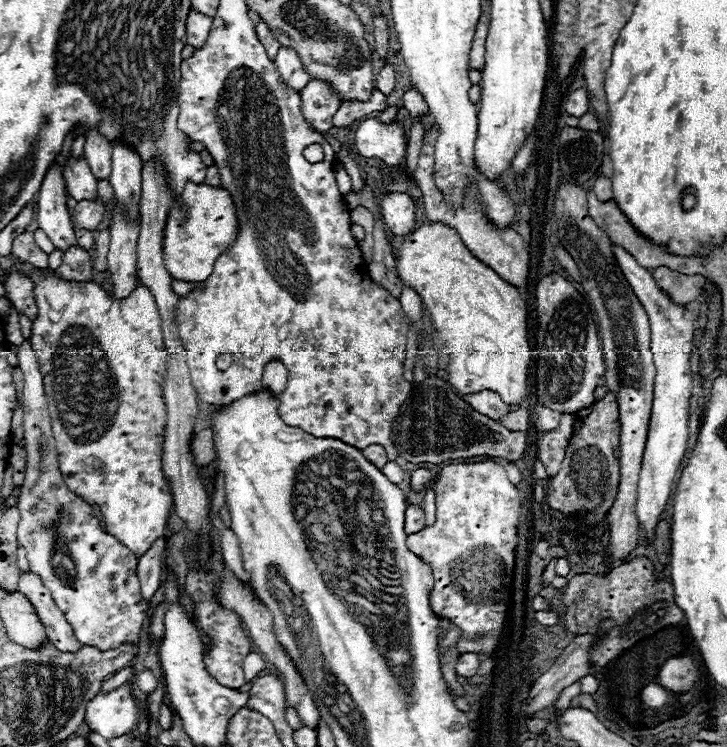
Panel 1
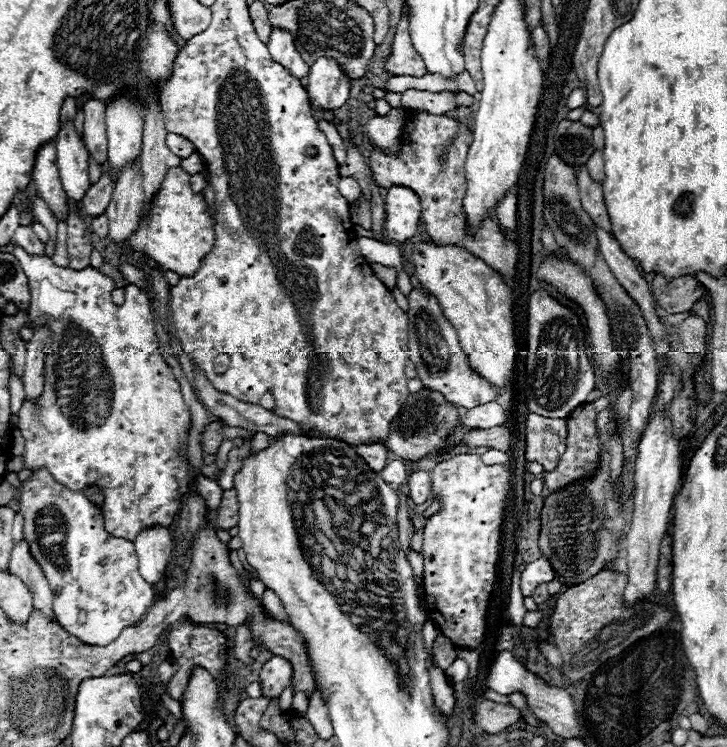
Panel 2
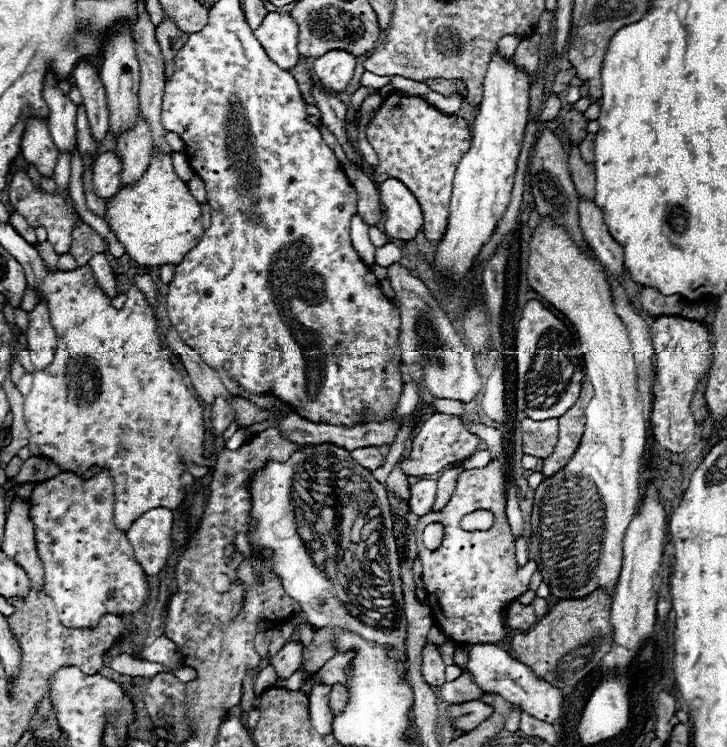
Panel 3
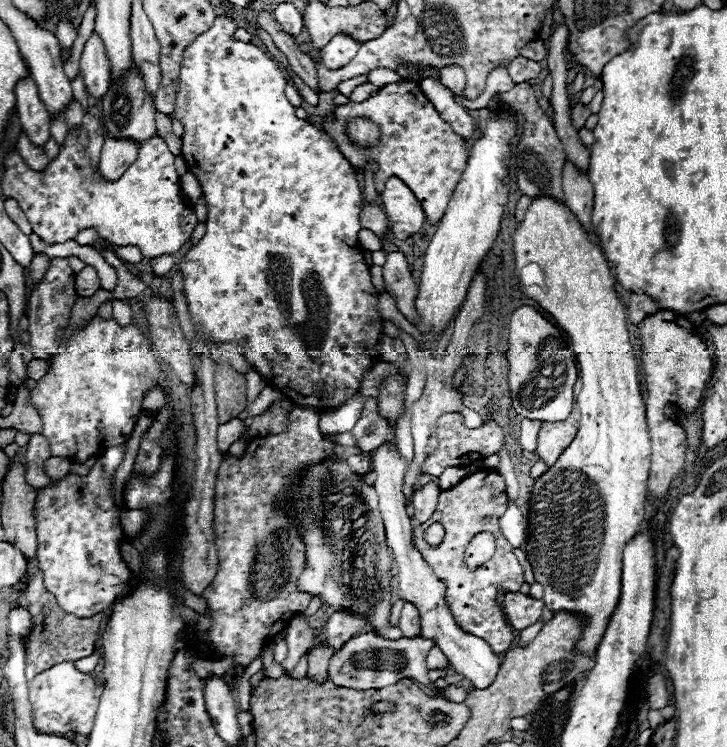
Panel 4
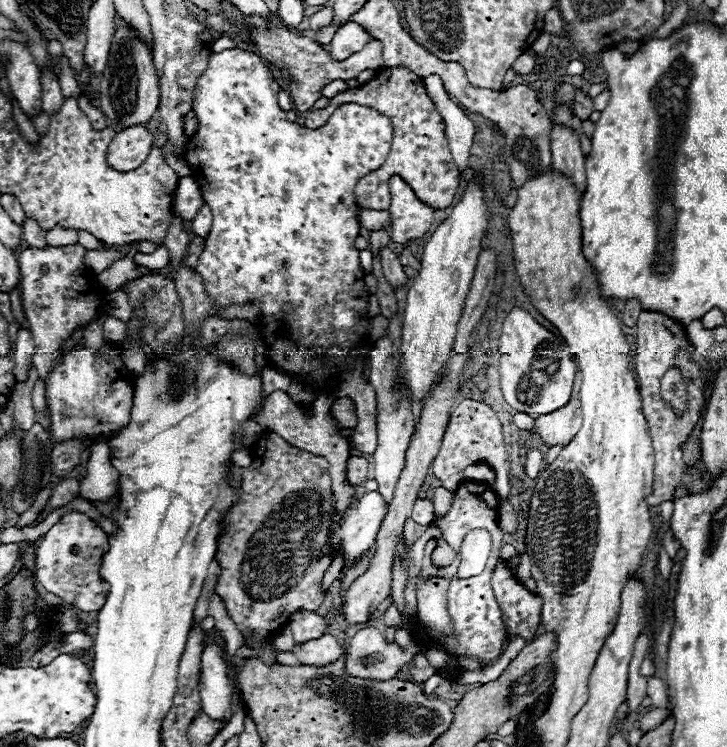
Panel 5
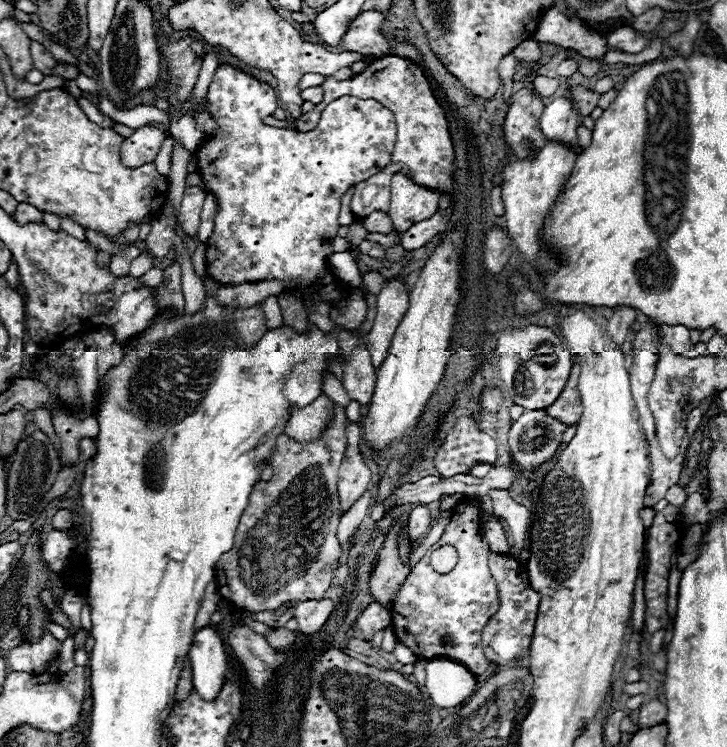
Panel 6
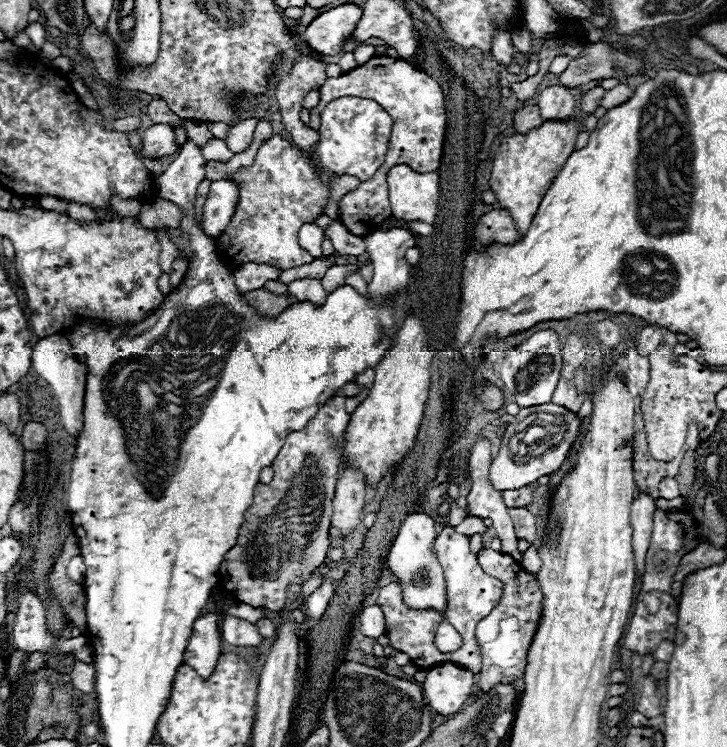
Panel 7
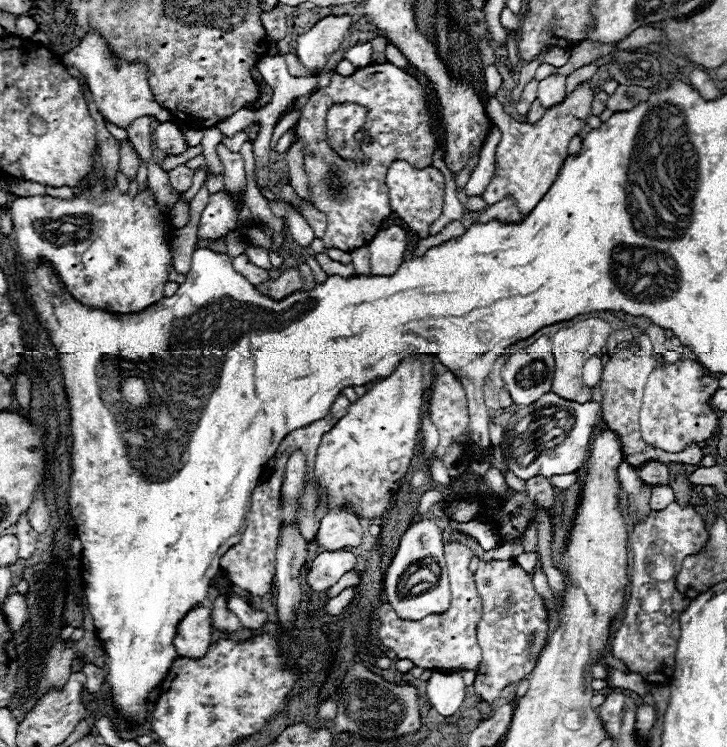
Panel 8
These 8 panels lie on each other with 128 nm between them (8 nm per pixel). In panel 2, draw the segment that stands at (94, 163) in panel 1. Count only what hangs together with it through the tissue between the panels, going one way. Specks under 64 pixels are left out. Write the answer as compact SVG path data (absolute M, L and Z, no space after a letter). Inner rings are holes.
M88 98L84 102L84 146L96 158L96 162L106 162L104 102L96 98Z

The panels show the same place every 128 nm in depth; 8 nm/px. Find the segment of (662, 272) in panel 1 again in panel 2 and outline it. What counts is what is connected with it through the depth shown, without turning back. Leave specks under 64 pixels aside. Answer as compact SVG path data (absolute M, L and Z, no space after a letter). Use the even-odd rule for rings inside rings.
M656 276L650 284L650 290L656 304L670 314L688 312L692 304L704 294L704 286L692 276L680 276L672 284L668 284L662 276Z

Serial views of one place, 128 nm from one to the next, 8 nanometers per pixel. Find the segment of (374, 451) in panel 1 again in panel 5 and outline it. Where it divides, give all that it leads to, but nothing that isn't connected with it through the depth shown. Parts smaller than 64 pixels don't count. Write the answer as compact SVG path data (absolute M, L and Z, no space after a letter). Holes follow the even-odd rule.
M350 456L346 466L346 480L350 486L362 486L368 480L370 462L364 456Z

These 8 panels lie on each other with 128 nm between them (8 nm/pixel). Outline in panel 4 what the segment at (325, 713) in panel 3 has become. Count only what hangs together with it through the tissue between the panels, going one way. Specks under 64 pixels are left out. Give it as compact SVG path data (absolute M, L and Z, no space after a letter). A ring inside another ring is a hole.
M316 644L310 652L308 652L308 666L310 666L310 676L316 678L318 682L322 682L328 676L328 664L330 658L334 656L334 648L326 646L326 644Z

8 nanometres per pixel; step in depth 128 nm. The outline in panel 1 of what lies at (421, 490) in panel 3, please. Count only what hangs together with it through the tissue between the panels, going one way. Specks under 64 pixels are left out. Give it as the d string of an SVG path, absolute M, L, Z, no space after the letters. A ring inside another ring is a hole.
M418 468L418 470L414 470L412 476L410 476L410 488L412 488L414 492L422 492L422 490L428 488L430 480L432 480L432 472L430 472L428 468Z

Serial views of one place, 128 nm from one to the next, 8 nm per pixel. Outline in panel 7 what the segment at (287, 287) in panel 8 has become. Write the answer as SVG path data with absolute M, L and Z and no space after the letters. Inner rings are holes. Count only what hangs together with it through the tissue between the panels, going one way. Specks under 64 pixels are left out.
M258 288L258 290L250 290L244 294L248 298L248 302L252 306L256 306L258 310L266 312L268 316L276 316L280 314L280 310L284 310L288 304L294 302L294 298L290 298L290 294L286 296L278 296L278 294L272 294L270 290L266 288Z

